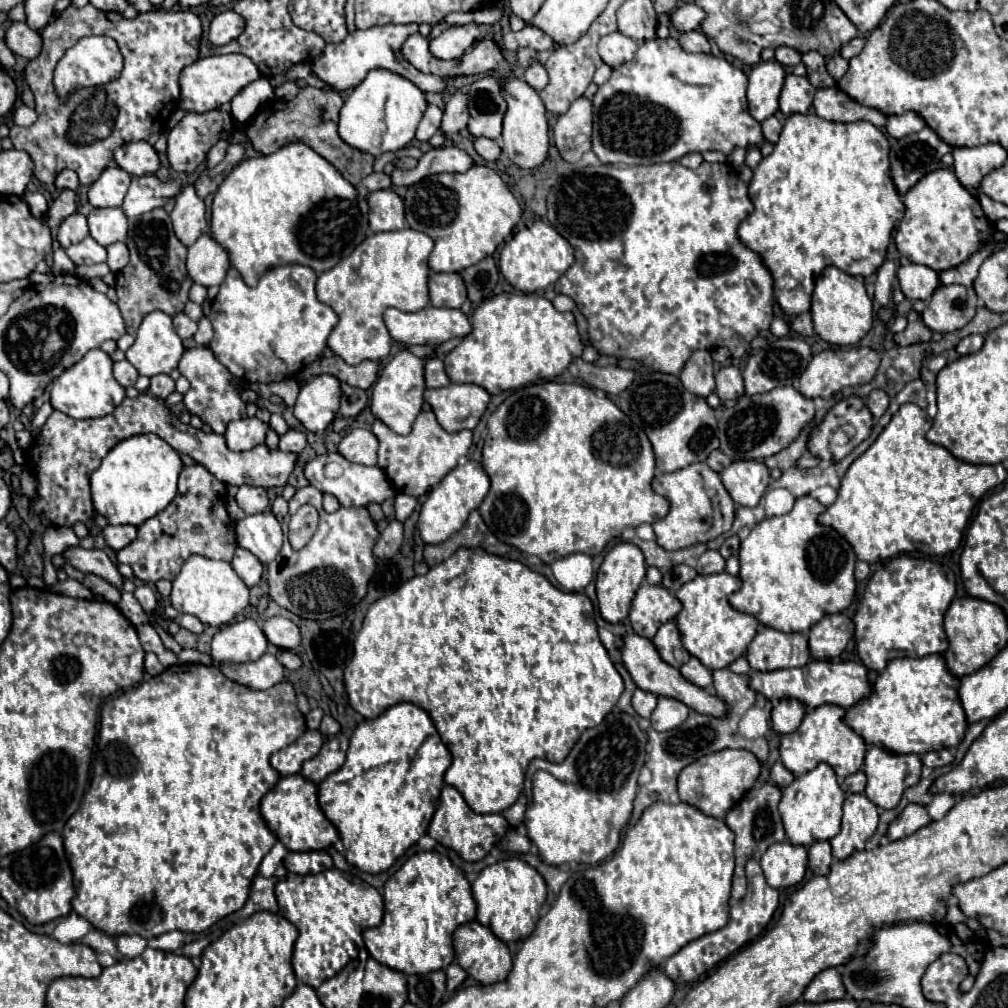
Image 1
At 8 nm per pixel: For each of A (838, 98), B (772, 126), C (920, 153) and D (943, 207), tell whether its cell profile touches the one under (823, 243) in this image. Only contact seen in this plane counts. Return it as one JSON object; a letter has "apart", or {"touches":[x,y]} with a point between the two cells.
{"A":{"touches":[847,122]},"B":{"touches":[780,132]},"C":{"touches":[890,174]},"D":{"touches":[903,213]}}

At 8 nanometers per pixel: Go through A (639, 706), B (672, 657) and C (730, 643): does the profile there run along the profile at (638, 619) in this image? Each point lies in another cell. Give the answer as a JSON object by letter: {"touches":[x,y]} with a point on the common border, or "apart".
{"A":"apart","B":{"touches":[660,626]},"C":{"touches":[681,605]}}

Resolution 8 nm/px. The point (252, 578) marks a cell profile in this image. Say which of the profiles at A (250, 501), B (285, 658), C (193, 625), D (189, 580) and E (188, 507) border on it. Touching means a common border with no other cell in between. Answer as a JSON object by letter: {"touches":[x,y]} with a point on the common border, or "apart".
{"A":"apart","B":"apart","C":"apart","D":{"touches":[239,576]},"E":{"touches":[233,553]}}

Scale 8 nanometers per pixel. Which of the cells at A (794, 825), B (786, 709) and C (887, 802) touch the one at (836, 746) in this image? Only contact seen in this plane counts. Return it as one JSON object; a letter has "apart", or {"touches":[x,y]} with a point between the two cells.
{"A":{"touches":[817,765]},"B":{"touches":[798,726]},"C":{"touches":[864,758]}}

